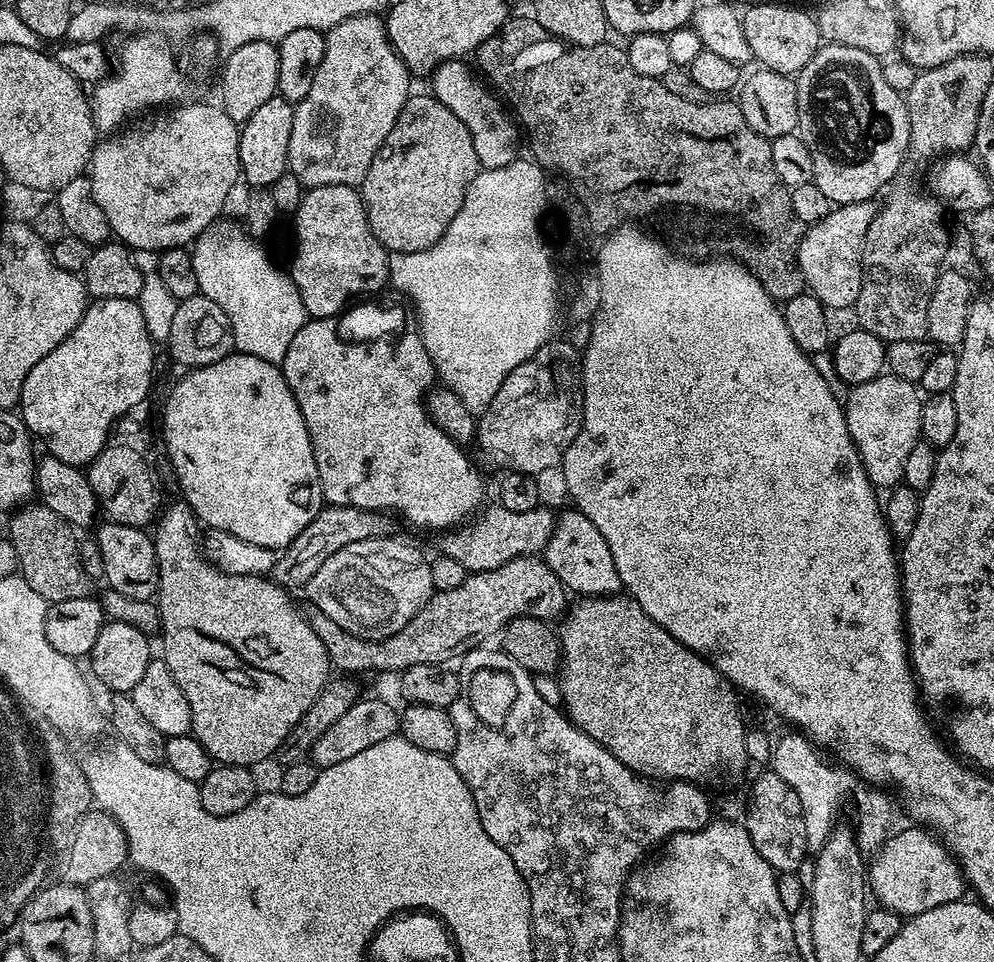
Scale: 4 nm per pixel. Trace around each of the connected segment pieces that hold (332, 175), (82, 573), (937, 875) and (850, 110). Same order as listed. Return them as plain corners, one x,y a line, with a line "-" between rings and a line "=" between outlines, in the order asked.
379,15
346,18
342,22
338,22
338,26
327,29
324,38
322,66
318,66
318,74
314,74
314,82
311,84
306,98
298,101
292,110
294,127
290,130
288,171
298,178
298,182
304,185
305,189
317,188
318,186
350,186
351,188
356,188
363,184
366,178
366,170
370,170
370,162
374,162
382,142
386,142
386,134
390,134
390,130
394,130
394,122
398,122
398,114
402,114
402,106
406,106
409,95
413,91
412,83
414,83
413,77
410,75
408,67
402,62
400,55
394,50
394,46
388,40
385,21
=
29,502
15,509
10,519
6,535
18,554
19,575
34,590
38,590
42,599
54,605
89,595
90,581
86,570
82,570
77,529
58,518
58,514
42,502
=
923,826
911,827
904,828
901,832
893,831
871,857
872,865
867,865
866,868
866,884
871,895
873,892
880,899
877,900
879,907
894,910
902,918
926,914
926,910
934,910
934,906
946,906
961,899
966,892
964,873
960,871
955,856
949,852
943,839
=
825,43
814,54
814,58
810,58
810,62
806,62
804,69
795,77
796,89
798,90
798,122
800,123
798,135
800,139
806,142
806,150
810,150
810,158
814,158
812,183
816,184
818,190
822,190
822,194
826,194
826,198
830,198
833,205
836,206
841,204
861,204
863,200
876,198
876,195
899,174
900,167
904,164
904,155
907,157
912,147
907,99
901,92
894,90
886,82
881,65
881,61
875,56
866,54
866,50
854,50
854,46

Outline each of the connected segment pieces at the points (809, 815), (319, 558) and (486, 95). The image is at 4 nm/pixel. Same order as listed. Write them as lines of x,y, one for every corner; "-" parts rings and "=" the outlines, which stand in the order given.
792,730
789,736
784,736
781,740
777,739
773,743
770,771
778,774
778,777
782,778
787,786
792,787
795,794
798,794
802,816
805,818
809,849
823,848
837,823
836,811
840,808
840,799
852,788
853,773
847,767
829,759
807,736
796,730
=
333,504
321,508
314,522
310,522
310,526
306,526
306,530
302,530
302,534
298,534
298,538
294,538
294,542
290,542
287,548
277,555
280,557
277,558
272,572
270,571
271,579
289,590
303,589
310,582
310,578
314,578
318,566
322,566
322,562
326,562
330,554
338,554
342,546
350,546
350,542
383,537
384,519
381,513
367,512
354,506
=
449,60
437,65
430,80
434,84
432,94
436,100
452,110
470,130
471,142
474,143
475,154
483,169
508,166
510,162
519,157
522,141
519,127
491,87
474,68
472,70
467,64
461,60

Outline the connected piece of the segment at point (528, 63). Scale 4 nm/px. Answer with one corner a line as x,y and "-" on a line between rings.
535,18
508,19
489,40
482,42
482,46
476,49
474,60
480,63
479,71
490,81
491,87
510,105
515,119
519,121
526,133
526,140
536,146
540,159
544,160
545,164
563,168
569,176
572,176
577,192
580,192
585,203
588,203
588,208
591,209
590,216
594,218
594,224
603,230
615,230
627,225
631,221
628,220
631,216
652,216
655,212
669,212
672,216
680,216
680,233
676,238
674,237
674,240
677,245
680,243
685,248
681,248
685,253
695,253
700,258
719,254
721,257
737,260
741,266
750,270
750,274
754,274
754,278
758,278
766,294
770,294
777,302
789,300
805,291
804,275
801,274
796,261
802,225
800,219
794,214
792,193
778,178
778,170
774,170
772,141
758,134
758,130
754,130
754,126
746,122
739,103
732,101
731,104
728,98
717,98
709,104
702,105
686,102
685,98
680,98
678,94
666,90
661,79
646,78
646,74
636,73
634,66
630,66
627,51
623,47
615,48
612,42
594,46
565,43
561,39
550,38
548,31

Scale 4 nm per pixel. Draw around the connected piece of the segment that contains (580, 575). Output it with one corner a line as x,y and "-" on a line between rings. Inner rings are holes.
569,510
555,517
552,533
546,542
542,558
550,570
568,589
569,593
585,596
611,596
621,591
618,570
614,566
614,558
610,554
610,546
606,546
606,538
602,538
598,526
586,518
586,514

